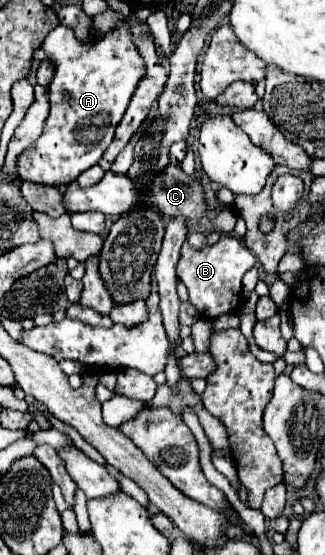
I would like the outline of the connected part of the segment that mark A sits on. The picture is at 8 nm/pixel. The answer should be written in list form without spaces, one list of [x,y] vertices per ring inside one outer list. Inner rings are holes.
[[[124,23],[92,41],[78,41],[70,27],[58,25],[48,33],[42,49],[56,65],[56,75],[48,87],[50,113],[44,121],[42,137],[18,157],[18,175],[36,185],[60,187],[76,181],[80,173],[94,167],[104,155],[144,75],[144,61]]]

